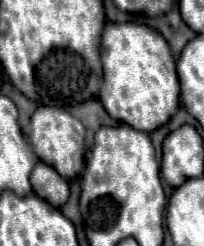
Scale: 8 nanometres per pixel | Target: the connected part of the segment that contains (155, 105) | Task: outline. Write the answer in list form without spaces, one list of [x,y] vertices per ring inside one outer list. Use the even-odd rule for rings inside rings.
[[[107,22],[103,30],[101,62],[103,62],[103,84],[101,84],[99,100],[113,120],[125,122],[131,128],[137,128],[143,132],[153,132],[161,128],[163,124],[167,124],[169,118],[177,112],[181,88],[179,88],[177,70],[175,70],[175,60],[171,56],[171,50],[165,38],[153,28],[145,24],[133,24],[133,22],[125,22],[125,24]]]

